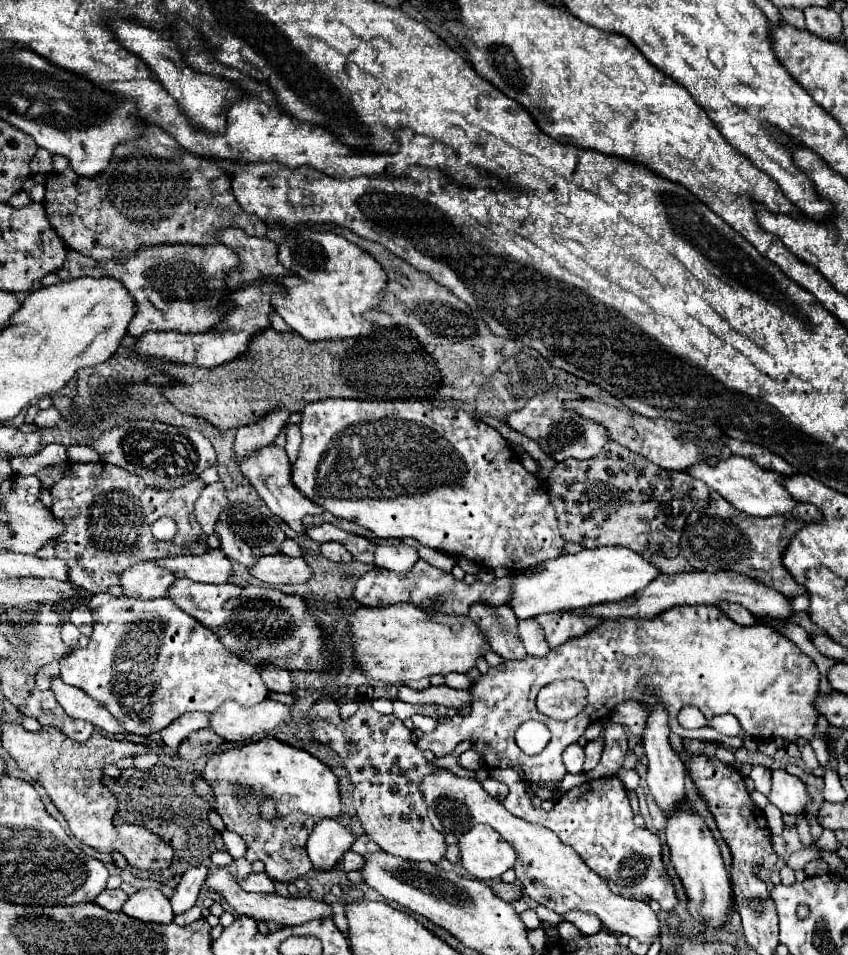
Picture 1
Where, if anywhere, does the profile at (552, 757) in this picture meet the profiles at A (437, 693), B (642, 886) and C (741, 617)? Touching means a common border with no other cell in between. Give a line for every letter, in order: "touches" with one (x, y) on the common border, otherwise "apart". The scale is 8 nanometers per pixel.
A: touches (470, 697)
B: touches (512, 769)
C: touches (732, 619)

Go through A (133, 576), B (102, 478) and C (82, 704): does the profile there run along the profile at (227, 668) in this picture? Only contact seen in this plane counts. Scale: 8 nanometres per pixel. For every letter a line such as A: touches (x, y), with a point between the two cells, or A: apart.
A: touches (143, 599)
B: touches (98, 593)
C: touches (96, 701)

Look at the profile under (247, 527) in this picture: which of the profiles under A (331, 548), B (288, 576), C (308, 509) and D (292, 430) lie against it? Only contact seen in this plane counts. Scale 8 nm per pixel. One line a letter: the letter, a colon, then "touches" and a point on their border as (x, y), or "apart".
A: apart
B: touches (260, 556)
C: touches (262, 499)
D: apart

